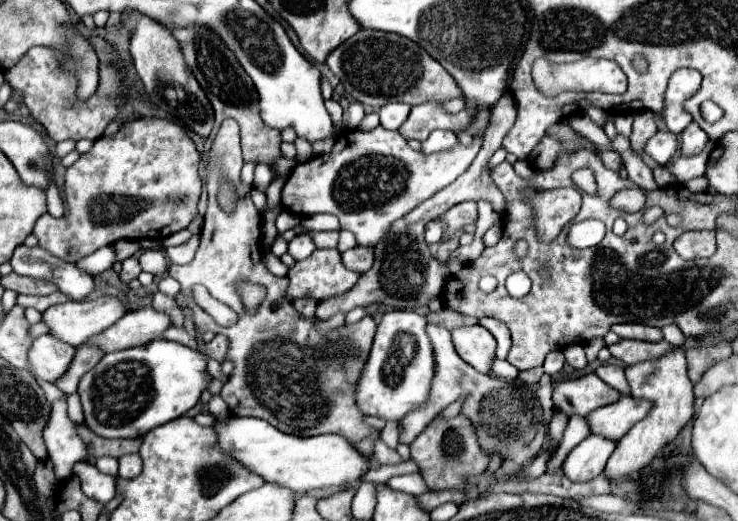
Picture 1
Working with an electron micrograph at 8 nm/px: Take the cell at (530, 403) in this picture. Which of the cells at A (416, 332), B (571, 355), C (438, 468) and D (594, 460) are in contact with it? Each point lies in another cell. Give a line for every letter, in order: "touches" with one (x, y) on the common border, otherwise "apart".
A: touches (434, 359)
B: apart
C: touches (475, 434)
D: apart

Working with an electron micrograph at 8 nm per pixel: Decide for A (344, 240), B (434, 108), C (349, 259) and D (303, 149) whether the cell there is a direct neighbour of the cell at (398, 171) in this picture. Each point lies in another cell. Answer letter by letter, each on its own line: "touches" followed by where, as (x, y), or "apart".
A: touches (352, 234)
B: touches (401, 135)
C: touches (365, 246)
D: touches (305, 160)

